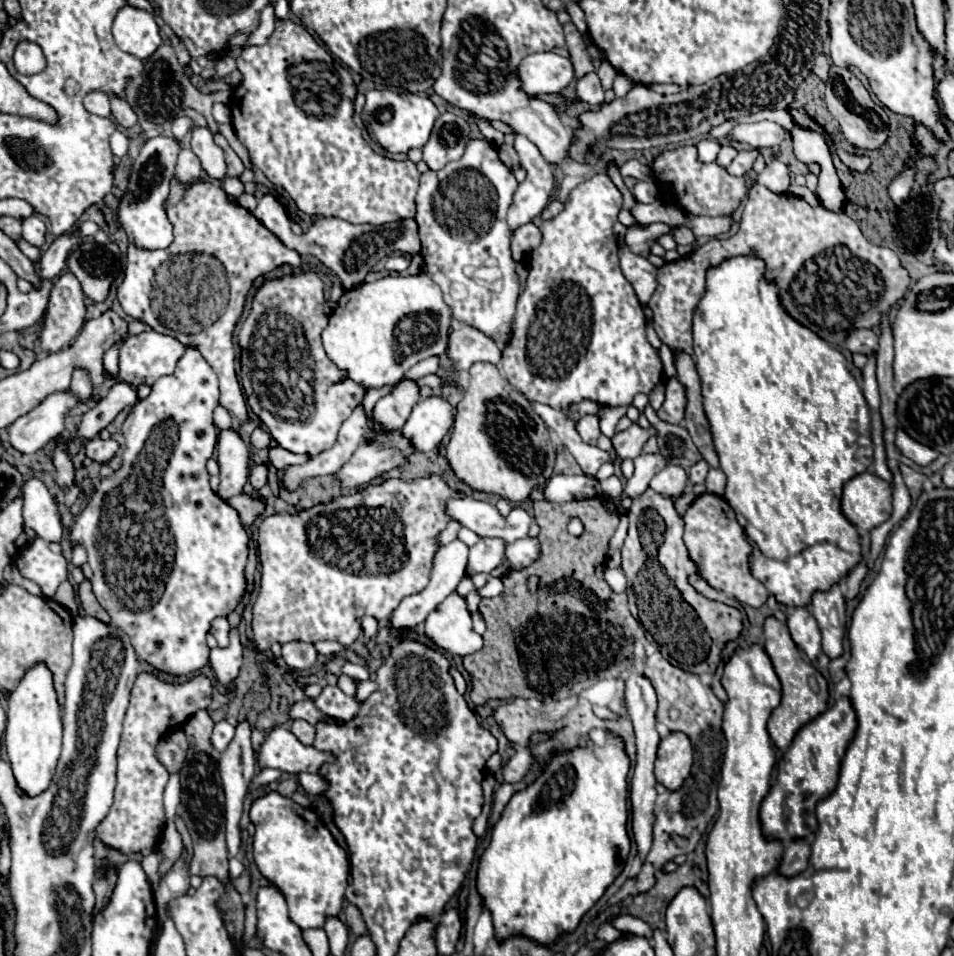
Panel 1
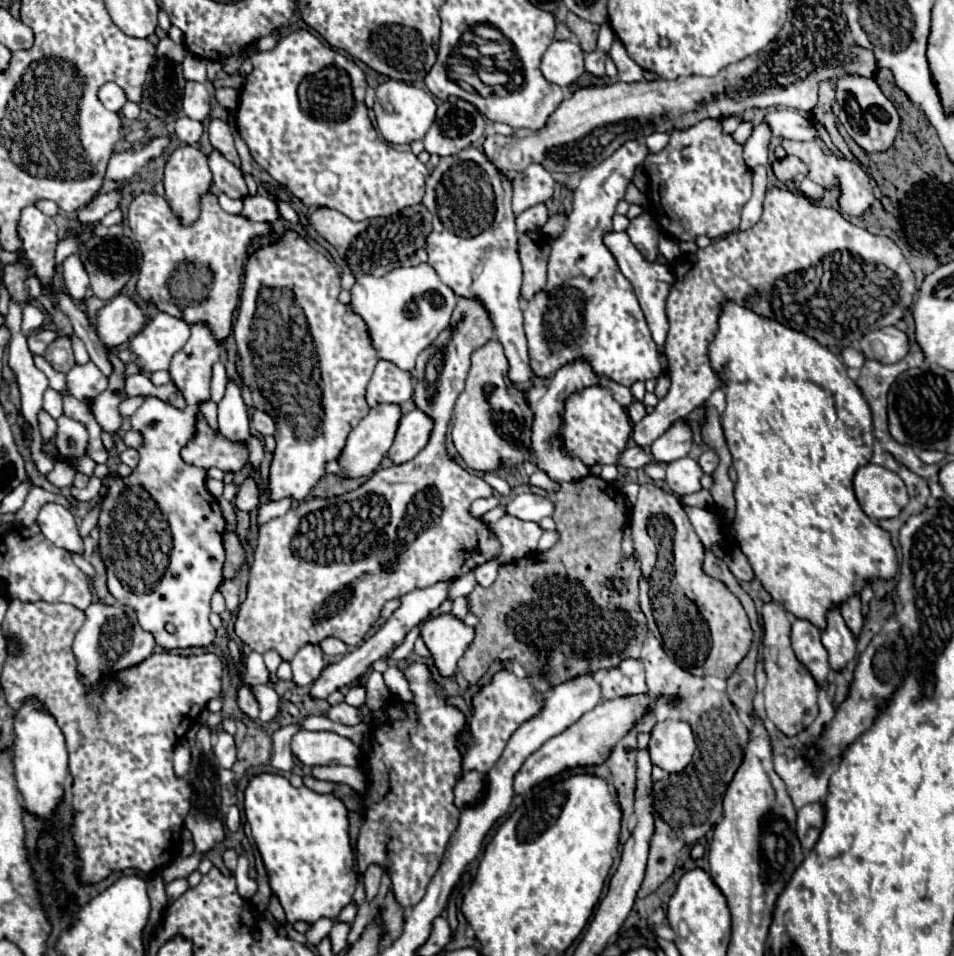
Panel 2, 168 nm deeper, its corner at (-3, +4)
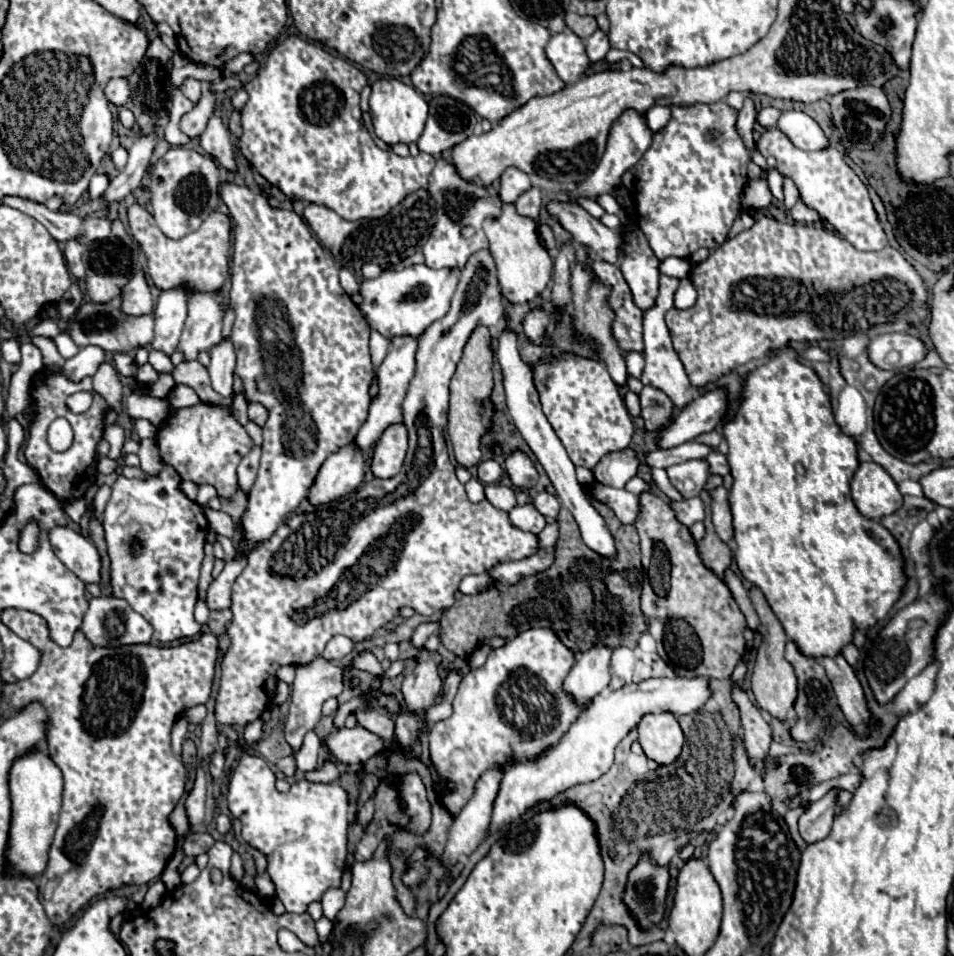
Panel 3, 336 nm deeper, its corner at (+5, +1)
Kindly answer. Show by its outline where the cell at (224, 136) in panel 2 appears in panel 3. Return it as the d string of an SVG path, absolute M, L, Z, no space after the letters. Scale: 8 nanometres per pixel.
M213 116L205 128L205 132L199 136L203 150L213 156L223 168L227 170L235 170L235 160L233 160L233 144L229 138L229 130L223 124L223 120L219 116Z

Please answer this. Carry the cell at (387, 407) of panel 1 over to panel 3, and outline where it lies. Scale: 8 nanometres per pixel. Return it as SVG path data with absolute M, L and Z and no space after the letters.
M355 444L343 446L339 452L329 456L329 460L325 460L321 472L317 472L313 488L309 488L307 500L317 506L355 492L363 482L365 464L365 456Z

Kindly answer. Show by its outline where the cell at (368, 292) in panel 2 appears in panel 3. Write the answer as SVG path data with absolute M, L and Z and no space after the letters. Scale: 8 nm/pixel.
M417 264L403 270L383 270L379 278L365 280L361 284L363 304L359 306L359 310L365 316L367 324L373 330L381 332L385 338L403 334L419 336L429 328L429 324L445 316L445 312L449 310L451 296L457 288L457 280L457 268L433 270L425 264Z

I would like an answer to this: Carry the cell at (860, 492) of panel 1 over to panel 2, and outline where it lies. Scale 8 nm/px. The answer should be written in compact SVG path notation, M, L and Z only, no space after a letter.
M867 463L855 473L853 489L861 509L873 521L897 517L909 503L903 479L897 473L875 463Z

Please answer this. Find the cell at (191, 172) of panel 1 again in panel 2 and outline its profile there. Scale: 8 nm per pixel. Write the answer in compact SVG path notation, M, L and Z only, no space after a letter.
M183 145L177 151L173 151L173 155L169 157L167 165L165 165L165 199L171 203L173 211L181 217L181 221L185 225L193 223L199 215L199 197L209 191L211 185L211 171L207 165L207 155L201 153L199 149L191 147L191 145Z

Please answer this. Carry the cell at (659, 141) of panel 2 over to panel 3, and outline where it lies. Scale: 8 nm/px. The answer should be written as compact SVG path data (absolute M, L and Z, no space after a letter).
M655 104L655 106L649 108L649 112L647 112L649 128L651 128L653 132L661 130L661 128L669 122L669 116L671 116L671 110L669 110L669 108L665 108L665 106L661 106L661 104Z

